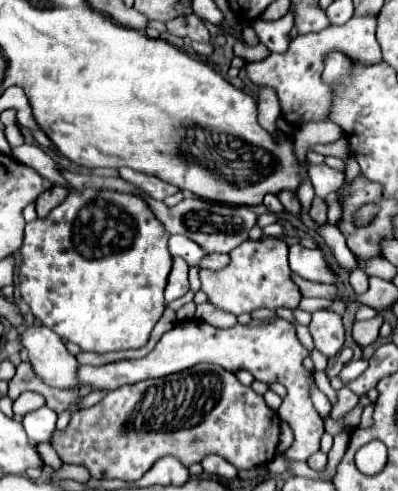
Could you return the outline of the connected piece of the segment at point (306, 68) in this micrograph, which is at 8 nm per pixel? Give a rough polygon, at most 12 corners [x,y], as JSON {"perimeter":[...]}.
{"perimeter":[[375,17],[297,35],[285,53],[247,63],[275,89],[291,127],[327,121],[323,59],[381,63]]}

